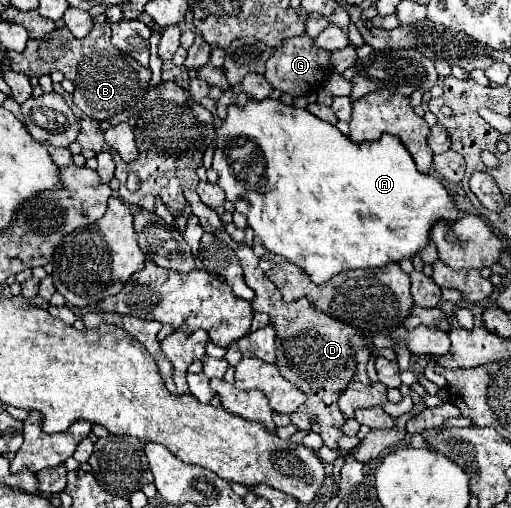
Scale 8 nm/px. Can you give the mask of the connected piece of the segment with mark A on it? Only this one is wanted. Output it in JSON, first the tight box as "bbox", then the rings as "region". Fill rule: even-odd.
{"bbox":[213,99,459,283],"region":[[[277,99],[249,101],[243,109],[229,107],[225,123],[217,129],[213,169],[219,173],[219,187],[235,209],[247,217],[263,247],[301,267],[313,283],[325,283],[347,269],[385,267],[415,257],[431,241],[431,229],[437,221],[455,223],[459,215],[451,193],[437,177],[417,171],[411,153],[399,137],[385,133],[379,141],[351,143],[335,125],[313,117],[307,109],[283,105]],[[253,147],[263,155],[263,177],[255,167],[247,167],[241,173],[233,171],[233,163],[249,159]]]}

